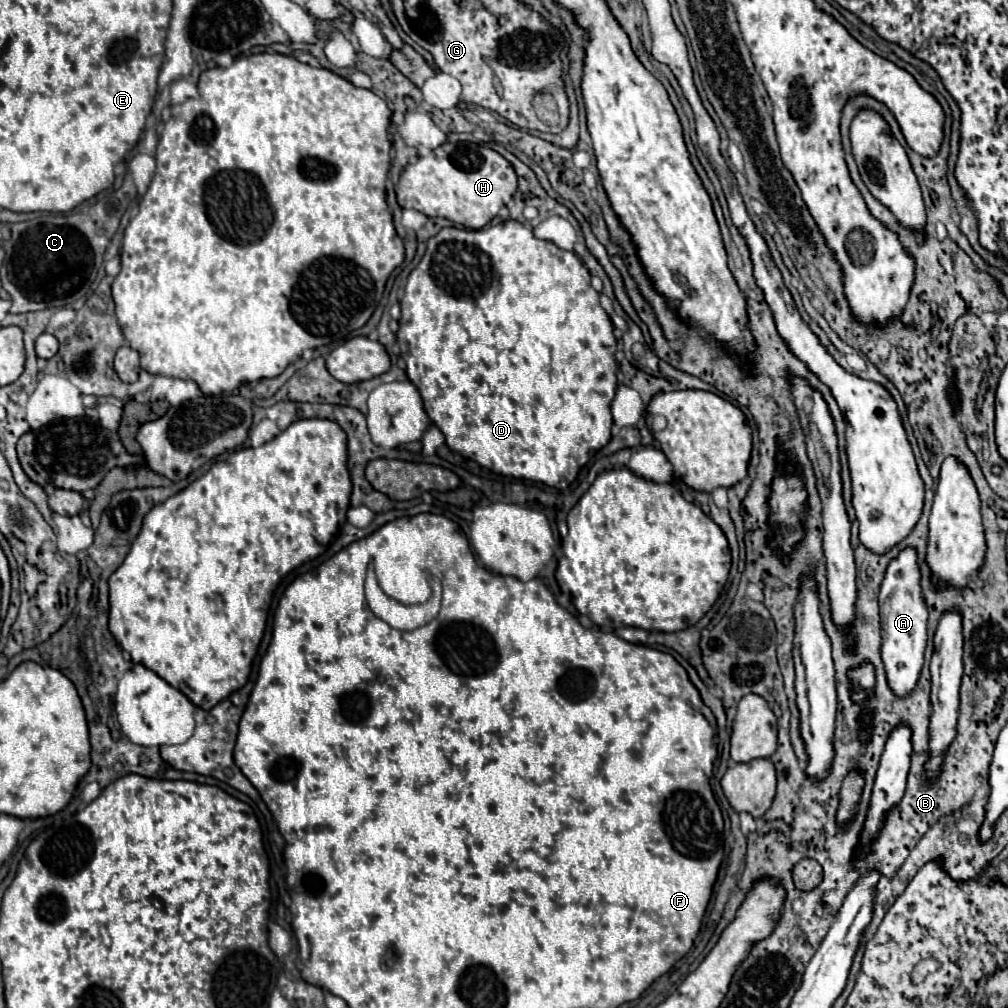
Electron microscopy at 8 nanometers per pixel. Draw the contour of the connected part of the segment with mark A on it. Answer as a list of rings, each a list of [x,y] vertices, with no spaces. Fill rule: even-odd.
[[[904,549],[888,565],[886,577],[880,587],[880,619],[882,619],[882,663],[888,679],[888,687],[896,697],[906,697],[914,691],[926,649],[926,621],[928,609],[920,593],[920,569],[916,563],[916,551]]]

